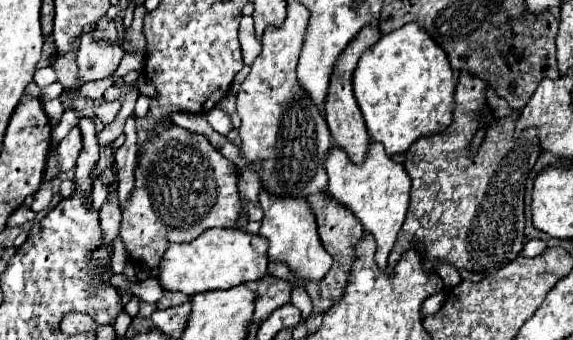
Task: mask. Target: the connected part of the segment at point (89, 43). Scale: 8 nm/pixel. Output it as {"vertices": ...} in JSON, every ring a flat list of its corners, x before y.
{"vertices":[[89,34,81,36,81,44,77,50,77,64,79,64,79,84,89,80,107,78,113,70,117,70,125,50,119,44,95,42]]}

